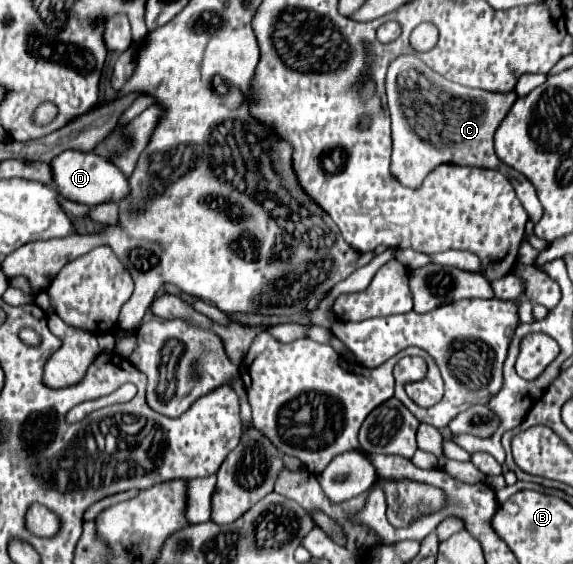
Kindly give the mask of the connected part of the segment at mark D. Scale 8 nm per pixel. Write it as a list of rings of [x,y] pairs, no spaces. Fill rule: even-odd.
[[[64,151],[60,155],[56,155],[50,161],[52,167],[52,181],[54,181],[54,189],[76,203],[84,203],[88,207],[100,205],[104,201],[120,201],[120,197],[128,195],[128,179],[126,175],[110,161],[106,161],[104,157],[96,155],[96,153],[84,153],[84,151]]]

